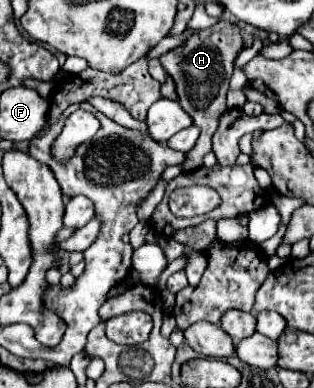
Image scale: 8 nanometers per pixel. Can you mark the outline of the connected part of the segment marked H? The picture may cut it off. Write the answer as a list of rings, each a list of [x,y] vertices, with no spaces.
[[[224,20],[224,24],[214,24],[212,28],[196,32],[188,42],[158,58],[176,84],[180,106],[192,116],[194,124],[200,128],[200,138],[196,146],[186,154],[184,172],[202,166],[204,154],[212,150],[212,136],[214,130],[218,128],[218,116],[224,114],[226,110],[226,92],[232,76],[232,62],[242,50],[244,50],[244,42],[240,36],[240,26]]]

